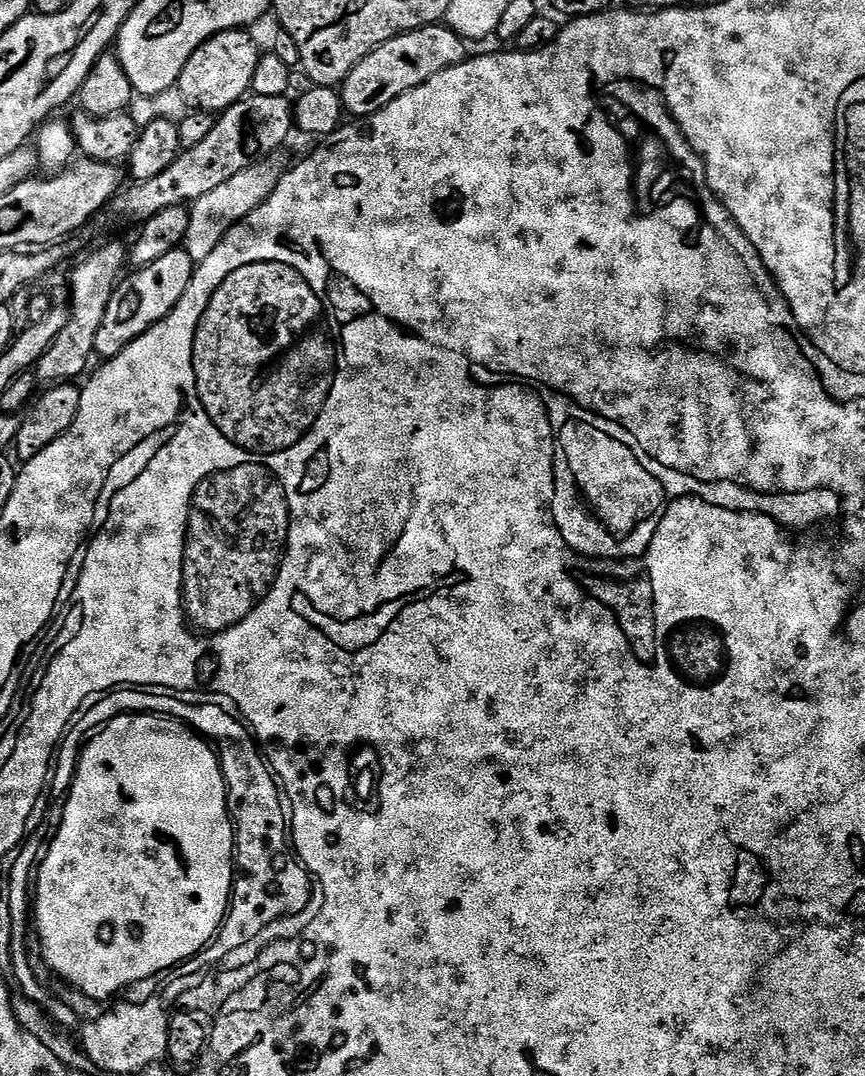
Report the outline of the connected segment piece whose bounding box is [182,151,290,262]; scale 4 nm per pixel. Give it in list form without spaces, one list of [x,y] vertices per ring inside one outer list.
[[[278,151],[265,160],[257,160],[256,163],[246,166],[246,170],[234,174],[234,178],[222,182],[222,186],[210,190],[210,194],[202,194],[202,198],[192,201],[188,213],[190,226],[184,235],[182,247],[190,254],[193,262],[210,258],[210,254],[214,254],[224,235],[233,226],[245,220],[255,208],[262,206],[262,202],[266,202],[270,194],[274,194],[274,190],[282,182],[290,167],[290,160],[287,160],[284,155],[283,151]]]

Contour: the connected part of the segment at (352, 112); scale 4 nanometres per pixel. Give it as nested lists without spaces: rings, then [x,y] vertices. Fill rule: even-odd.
[[[444,22],[427,24],[424,28],[415,28],[382,42],[374,51],[366,54],[366,58],[362,58],[362,62],[358,62],[358,66],[354,66],[354,70],[350,70],[343,84],[339,85],[340,101],[344,104],[345,113],[352,118],[371,118],[375,112],[380,112],[386,106],[390,106],[394,98],[422,86],[422,82],[434,78],[434,74],[442,74],[442,70],[469,59],[468,48],[469,45],[465,40]]]

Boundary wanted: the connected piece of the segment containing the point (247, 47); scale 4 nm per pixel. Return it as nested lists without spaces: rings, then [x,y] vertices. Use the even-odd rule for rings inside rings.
[[[239,28],[219,32],[202,42],[194,54],[190,54],[175,86],[182,98],[186,98],[189,109],[219,114],[252,92],[254,69],[258,67],[262,48],[256,45],[256,40],[250,33],[251,31]]]

